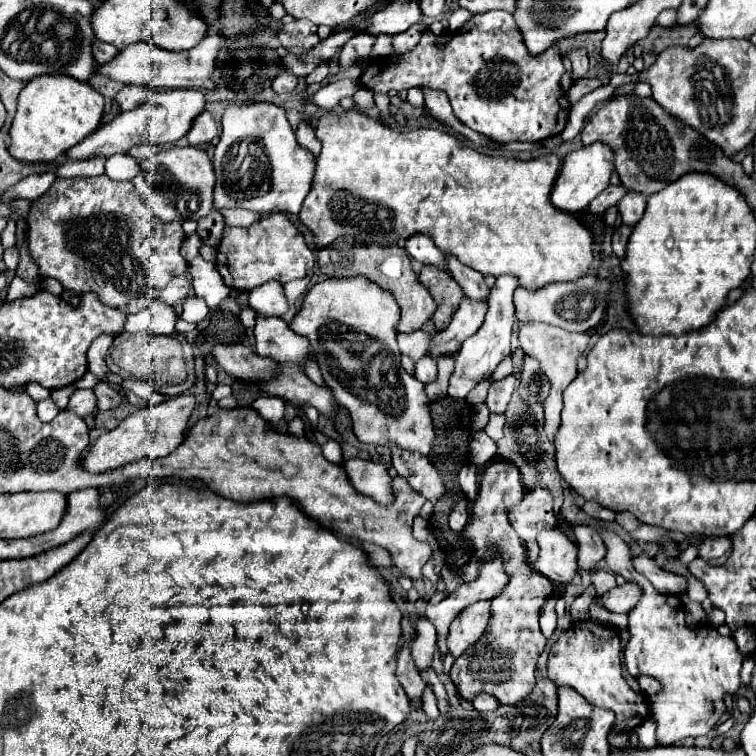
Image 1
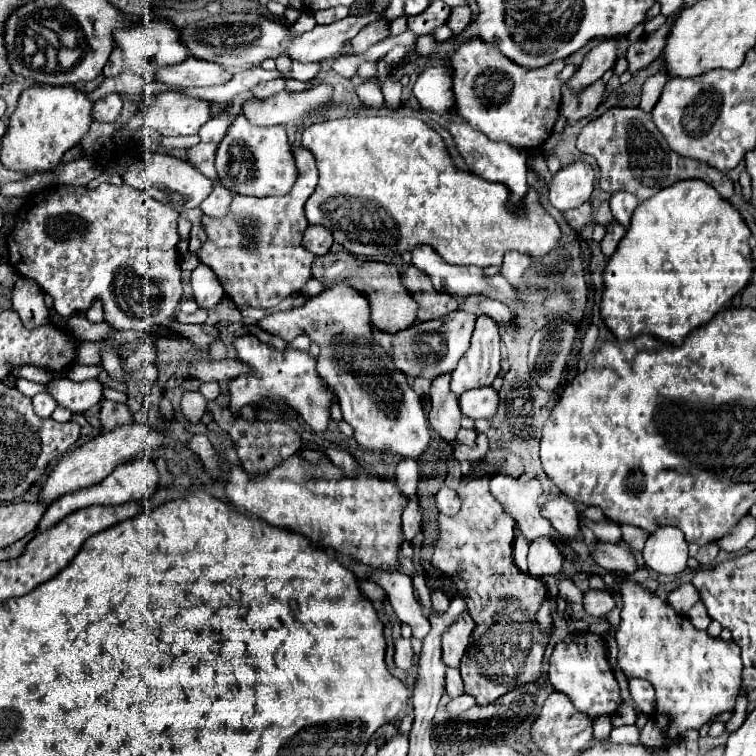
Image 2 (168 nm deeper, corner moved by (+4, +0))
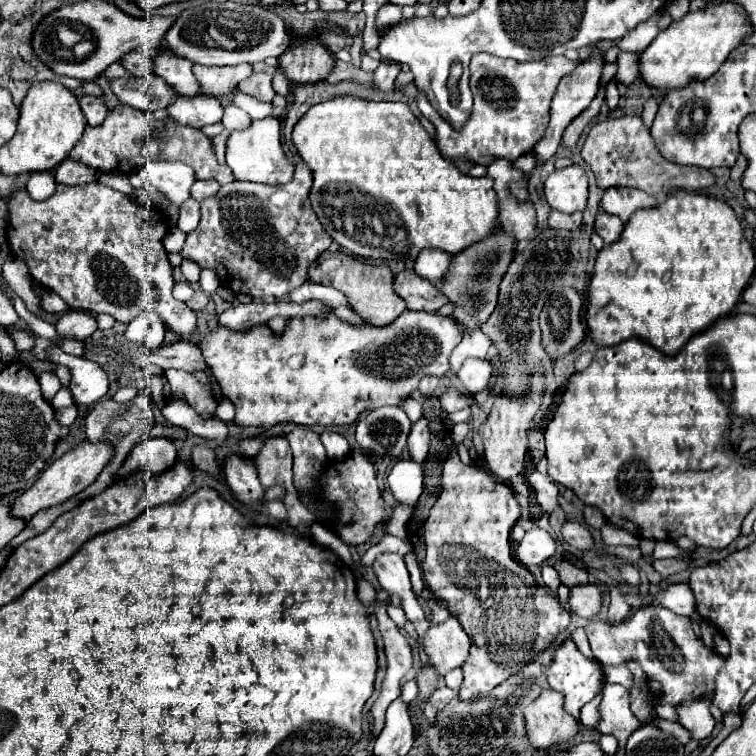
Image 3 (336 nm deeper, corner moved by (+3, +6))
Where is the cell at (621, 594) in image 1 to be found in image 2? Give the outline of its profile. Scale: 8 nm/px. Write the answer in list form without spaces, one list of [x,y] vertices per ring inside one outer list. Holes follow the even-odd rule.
[[[591,589],[585,593],[583,597],[583,609],[589,617],[595,617],[595,619],[601,619],[605,617],[611,609],[615,607],[615,601],[613,597],[607,593],[607,591],[597,591],[597,589]]]

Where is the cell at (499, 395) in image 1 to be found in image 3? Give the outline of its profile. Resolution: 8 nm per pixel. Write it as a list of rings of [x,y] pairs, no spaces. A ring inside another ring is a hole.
[[[448,388],[447,391],[440,395],[440,403],[442,403],[444,411],[454,413],[454,411],[460,411],[460,409],[466,409],[466,407],[474,405],[474,399],[470,395],[450,393],[451,390],[452,388]]]

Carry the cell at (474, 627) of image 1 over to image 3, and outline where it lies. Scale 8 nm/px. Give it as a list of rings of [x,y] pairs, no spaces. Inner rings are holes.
[[[450,615],[444,623],[430,625],[422,645],[428,659],[432,659],[432,663],[440,667],[440,673],[446,675],[452,669],[462,667],[468,659],[470,637],[460,627],[460,621]]]

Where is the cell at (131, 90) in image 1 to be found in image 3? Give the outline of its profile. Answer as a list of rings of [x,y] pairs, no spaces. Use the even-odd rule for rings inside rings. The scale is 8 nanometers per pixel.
[[[84,95],[80,99],[80,107],[86,115],[86,121],[88,125],[100,125],[104,119],[106,119],[106,113],[108,113],[108,107],[106,107],[106,101],[104,97],[94,97],[94,95]]]

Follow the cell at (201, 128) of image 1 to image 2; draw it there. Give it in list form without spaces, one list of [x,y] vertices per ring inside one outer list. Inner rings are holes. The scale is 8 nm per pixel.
[[[213,117],[199,129],[199,137],[201,137],[201,141],[215,141],[215,143],[219,143],[227,135],[229,127],[231,127],[231,119],[227,119],[227,117]]]

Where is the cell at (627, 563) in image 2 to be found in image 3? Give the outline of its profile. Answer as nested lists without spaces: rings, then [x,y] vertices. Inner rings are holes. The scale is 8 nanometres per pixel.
[[[566,521],[564,527],[562,527],[562,531],[564,531],[564,541],[570,543],[572,547],[580,549],[580,551],[592,551],[596,547],[590,531],[584,525],[580,525],[580,523]]]

